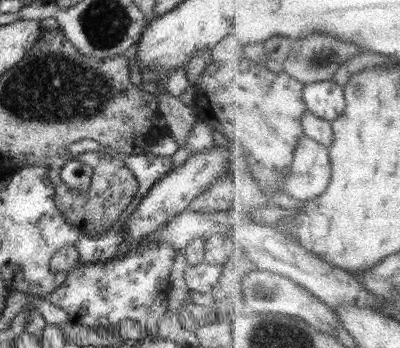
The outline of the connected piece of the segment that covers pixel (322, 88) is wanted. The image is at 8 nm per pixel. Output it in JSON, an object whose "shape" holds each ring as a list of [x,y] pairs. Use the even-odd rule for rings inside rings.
{"shape":[[[336,81],[308,84],[304,100],[310,111],[329,121],[340,118],[348,106],[346,86]]]}

